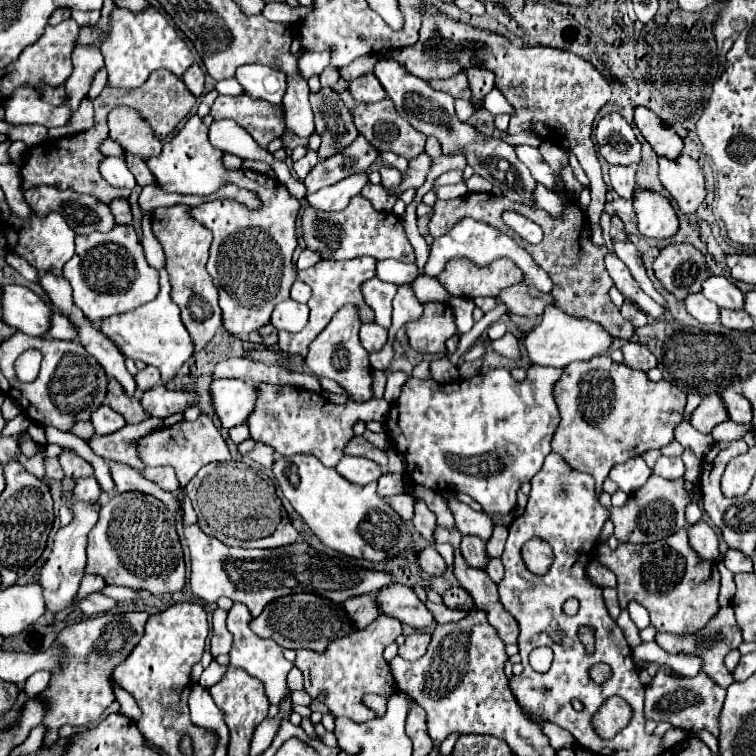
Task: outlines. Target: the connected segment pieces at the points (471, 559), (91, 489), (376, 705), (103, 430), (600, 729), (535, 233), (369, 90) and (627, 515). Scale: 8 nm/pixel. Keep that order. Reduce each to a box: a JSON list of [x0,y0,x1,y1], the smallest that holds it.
[[460,537,490,569],[74,477,102,499],[362,695,388,717],[92,405,126,435],[592,695,632,739],[504,211,543,243],[350,73,386,103],[599,475,688,543]]

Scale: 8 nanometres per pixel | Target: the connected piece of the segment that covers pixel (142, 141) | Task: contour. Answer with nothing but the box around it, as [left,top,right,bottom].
[108,105,162,159]

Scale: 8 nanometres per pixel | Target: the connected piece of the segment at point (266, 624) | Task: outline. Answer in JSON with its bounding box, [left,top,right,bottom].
[250,593,352,651]

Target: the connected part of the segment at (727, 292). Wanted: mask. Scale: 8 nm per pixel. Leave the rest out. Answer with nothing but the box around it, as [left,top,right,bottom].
[702,277,744,311]

